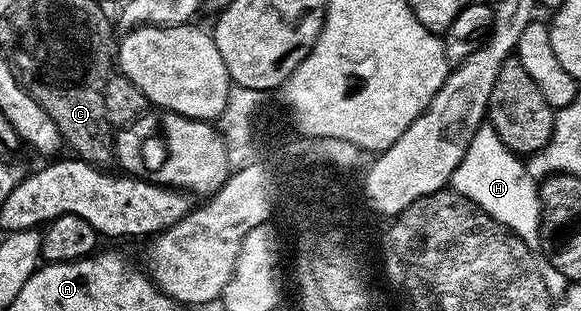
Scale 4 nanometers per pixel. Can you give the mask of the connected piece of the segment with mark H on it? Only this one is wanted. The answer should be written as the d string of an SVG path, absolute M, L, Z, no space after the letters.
M490 125L481 126L473 133L467 152L451 174L450 186L521 237L525 245L532 249L539 247L541 204L537 180L527 172L526 162L505 146Z

